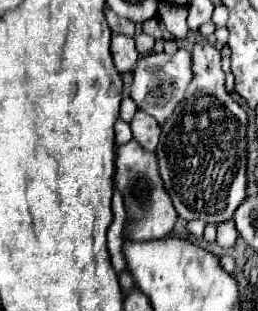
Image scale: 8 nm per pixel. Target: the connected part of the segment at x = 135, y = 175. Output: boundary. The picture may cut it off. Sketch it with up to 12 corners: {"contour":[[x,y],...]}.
{"contour":[[116,148],[126,240],[170,236],[178,214],[156,154]]}

